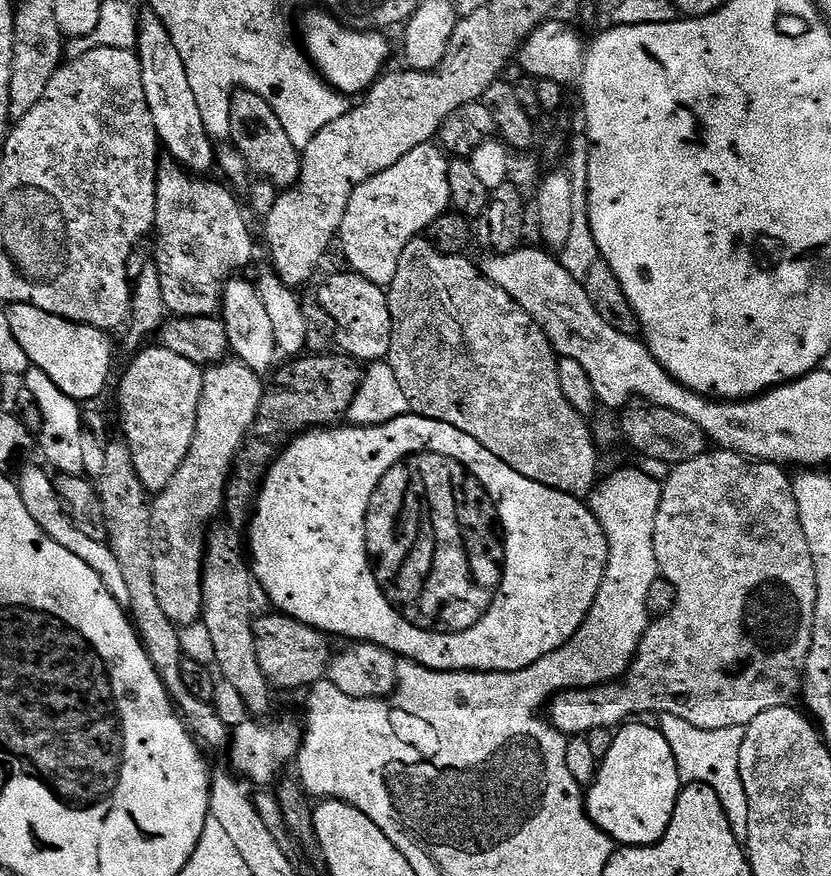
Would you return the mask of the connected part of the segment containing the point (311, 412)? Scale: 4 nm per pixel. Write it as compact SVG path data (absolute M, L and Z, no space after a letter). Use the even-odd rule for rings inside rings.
M308 355L289 359L284 362L288 364L281 363L275 369L271 377L272 384L270 380L265 387L258 414L232 462L232 472L228 475L228 485L224 488L222 512L226 523L235 532L243 533L247 529L256 496L264 484L264 475L284 447L301 432L327 428L343 421L348 415L350 402L354 402L354 394L358 394L362 368L351 356Z

